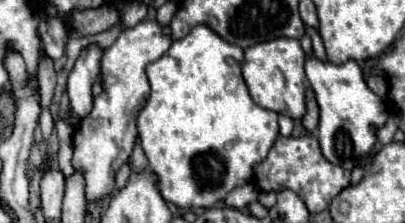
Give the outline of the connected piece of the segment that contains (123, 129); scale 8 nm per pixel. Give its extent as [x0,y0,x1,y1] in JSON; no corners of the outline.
[73,20,171,202]

